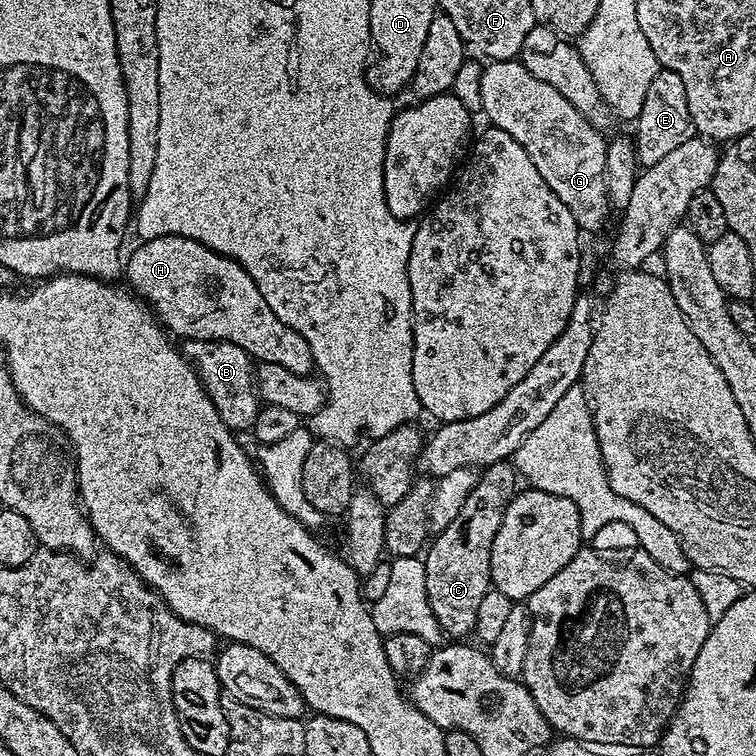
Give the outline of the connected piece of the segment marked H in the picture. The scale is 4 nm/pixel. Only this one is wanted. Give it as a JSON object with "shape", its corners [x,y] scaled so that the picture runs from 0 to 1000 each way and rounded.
{"shape":[[[210,312],[181,324],[175,340],[167,344],[168,380],[201,409],[206,422],[229,446],[310,452],[310,458],[320,458],[320,463],[325,463],[343,480],[378,484],[378,489],[401,497],[414,491],[413,464],[405,447],[378,433],[368,415],[352,405],[352,394],[347,394],[341,378],[336,378],[336,368],[325,362],[315,345],[245,312]]]}

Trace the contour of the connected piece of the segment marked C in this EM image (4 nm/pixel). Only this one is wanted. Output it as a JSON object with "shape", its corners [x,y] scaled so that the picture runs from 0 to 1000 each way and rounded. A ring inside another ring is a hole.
{"shape":[[[672,608],[644,615],[631,628],[630,640],[606,675],[601,690],[595,690],[593,698],[575,705],[574,713],[565,721],[563,734],[560,737],[563,786],[569,807],[582,824],[583,837],[593,840],[594,836],[598,840],[594,843],[618,843],[614,840],[618,836],[620,840],[630,829],[632,800],[648,782],[651,771],[648,728],[653,722],[659,696],[664,696],[669,669],[675,669],[675,664],[683,657],[683,635],[685,636],[684,620]]]}

